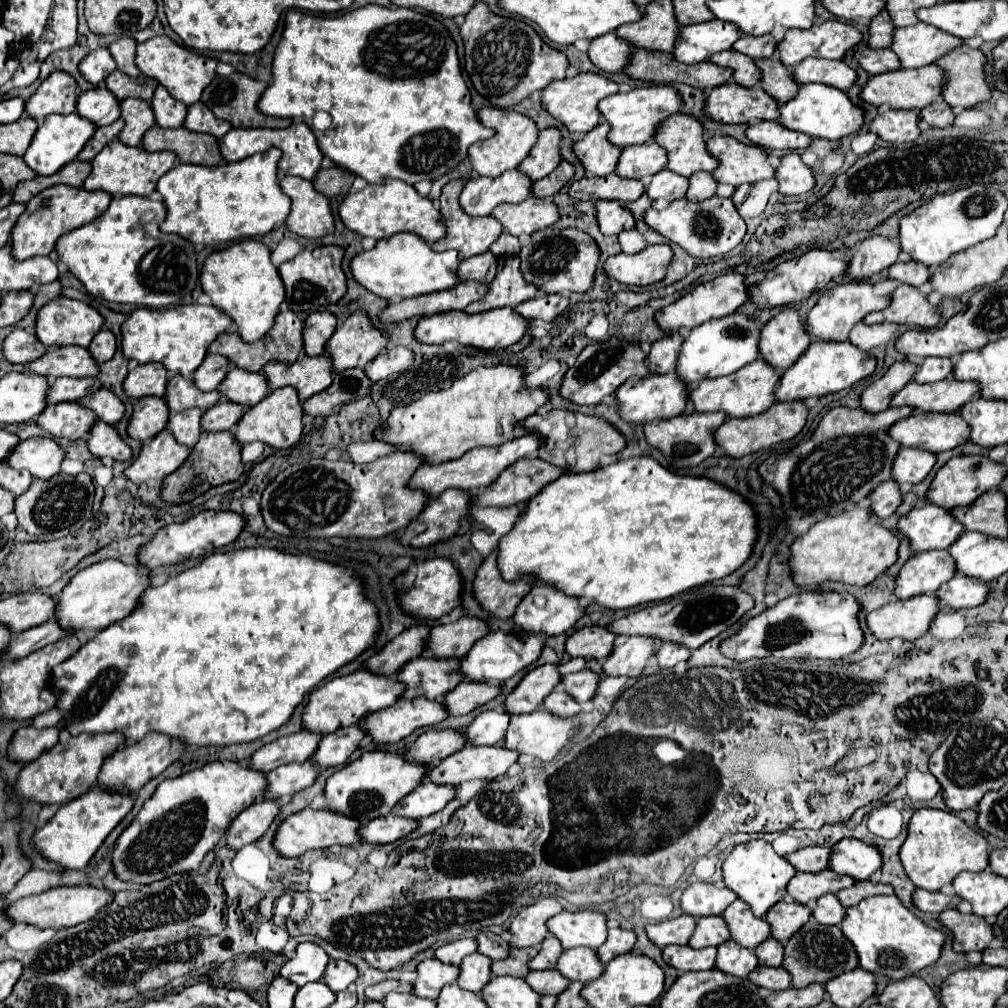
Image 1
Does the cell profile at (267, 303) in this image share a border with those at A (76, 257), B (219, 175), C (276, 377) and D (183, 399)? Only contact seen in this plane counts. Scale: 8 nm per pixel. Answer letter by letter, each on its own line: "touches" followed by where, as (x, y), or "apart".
A: touches (199, 274)
B: touches (237, 241)
C: apart
D: apart

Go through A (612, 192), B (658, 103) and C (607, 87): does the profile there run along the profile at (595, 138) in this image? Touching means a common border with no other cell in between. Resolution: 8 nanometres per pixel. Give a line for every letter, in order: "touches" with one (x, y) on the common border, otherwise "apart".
A: touches (600, 176)
B: touches (608, 134)
C: touches (592, 129)

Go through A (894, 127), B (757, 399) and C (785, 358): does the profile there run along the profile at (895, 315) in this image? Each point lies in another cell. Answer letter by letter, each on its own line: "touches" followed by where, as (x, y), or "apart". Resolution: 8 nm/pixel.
A: apart
B: apart
C: apart

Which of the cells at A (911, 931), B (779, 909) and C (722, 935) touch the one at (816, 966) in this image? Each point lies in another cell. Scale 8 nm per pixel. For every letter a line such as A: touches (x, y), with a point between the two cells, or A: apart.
A: touches (851, 943)
B: touches (797, 930)
C: apart

